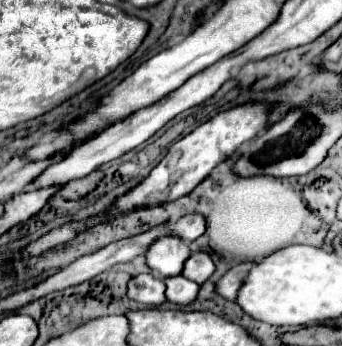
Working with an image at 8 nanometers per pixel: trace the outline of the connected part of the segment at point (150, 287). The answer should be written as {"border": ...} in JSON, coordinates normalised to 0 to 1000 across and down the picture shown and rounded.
{"border":[[[444,792],[392,798],[374,815],[374,855],[421,884],[439,884],[439,890],[462,890],[485,873],[480,844],[485,844],[485,821]]]}

